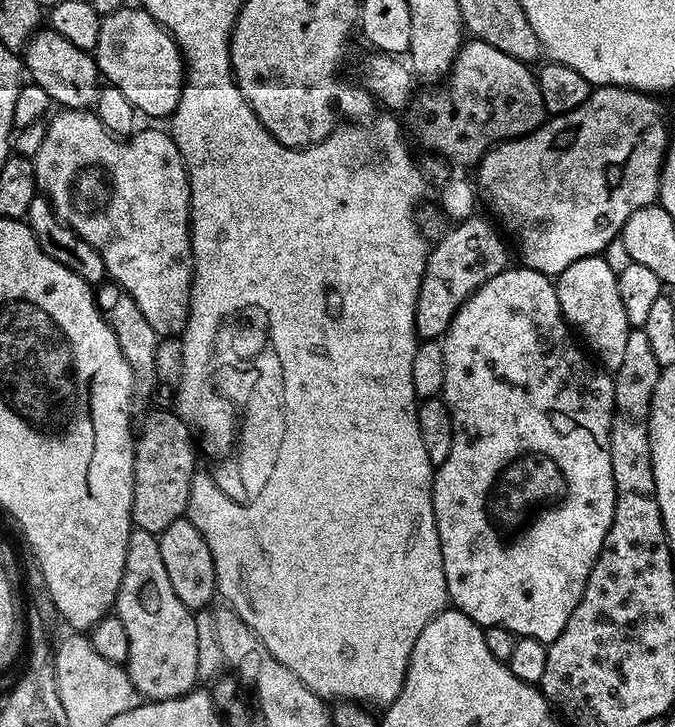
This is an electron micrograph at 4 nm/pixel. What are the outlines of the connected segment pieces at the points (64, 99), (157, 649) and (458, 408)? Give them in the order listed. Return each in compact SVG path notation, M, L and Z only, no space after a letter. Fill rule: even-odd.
M41 27L28 39L28 45L22 49L22 64L27 75L28 72L32 75L29 76L31 83L42 86L42 90L50 94L53 105L64 110L88 110L95 105L102 84L93 53L78 50L74 42L66 42L66 38L62 38L62 34L52 27Z
M136 528L128 539L126 550L126 566L120 589L116 595L114 615L121 620L129 638L129 654L126 671L130 682L140 692L145 701L169 700L184 696L197 687L196 671L200 668L200 632L196 629L193 609L187 608L174 594L174 586L170 586L170 578L166 574L166 566L162 566L162 550L157 533Z
M509 266L486 281L456 311L448 331L442 337L442 343L446 358L446 382L442 399L448 403L452 412L454 438L446 462L442 462L435 469L432 478L432 501L438 538L442 546L442 566L446 574L449 601L454 605L455 611L466 614L475 624L498 624L501 628L509 628L517 637L529 636L549 645L558 638L558 634L562 634L570 614L574 614L574 606L578 606L582 598L586 578L602 550L614 518L616 487L614 470L610 466L613 377L603 367L593 363L586 355L585 349L570 335L568 321L564 319L560 309L553 277L544 276L538 270L523 266Z

